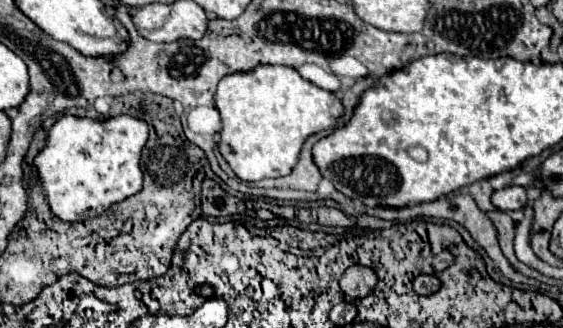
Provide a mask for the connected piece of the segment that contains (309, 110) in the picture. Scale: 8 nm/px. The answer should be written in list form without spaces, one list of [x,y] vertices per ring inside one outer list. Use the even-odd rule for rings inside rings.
[[[262,65],[248,73],[228,75],[226,79],[222,79],[222,83],[218,83],[216,107],[222,117],[218,149],[232,167],[232,171],[238,175],[238,179],[248,183],[266,177],[284,177],[292,173],[292,167],[296,167],[298,163],[304,141],[314,133],[334,127],[344,115],[344,105],[336,93],[316,87],[314,83],[302,79],[296,69],[284,65]]]

